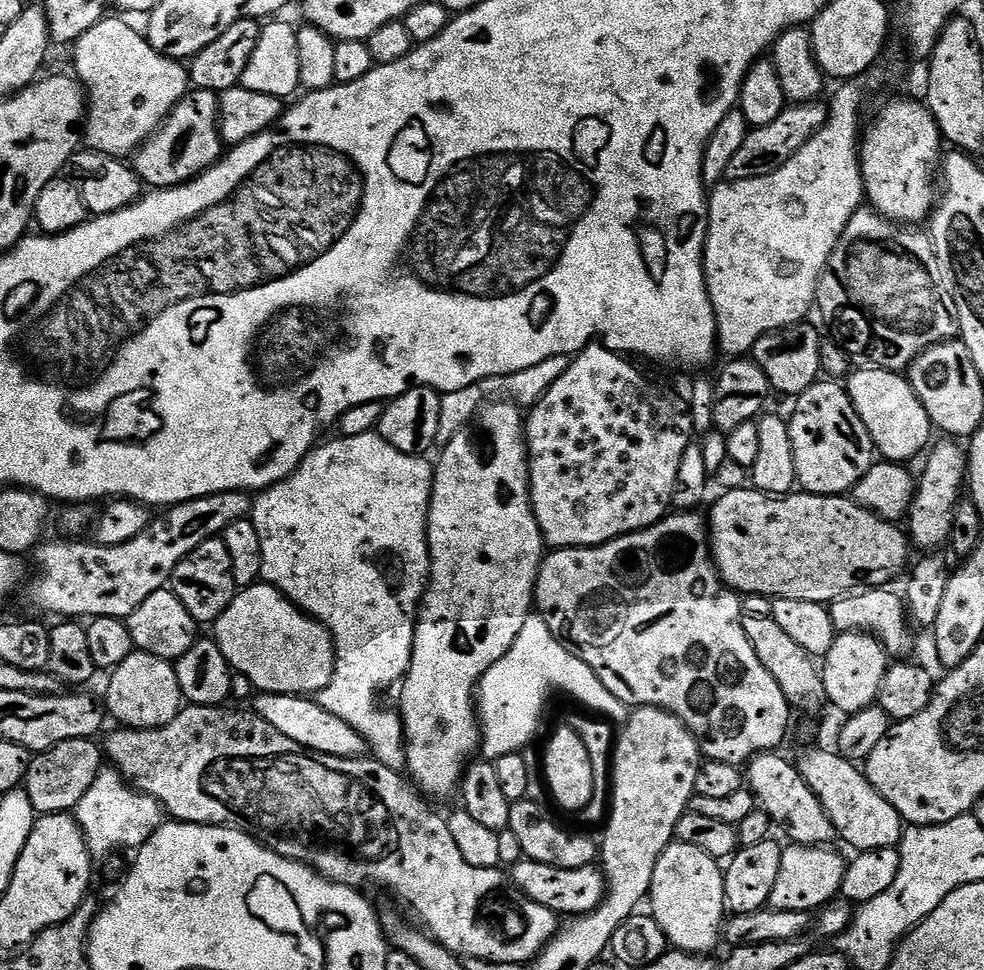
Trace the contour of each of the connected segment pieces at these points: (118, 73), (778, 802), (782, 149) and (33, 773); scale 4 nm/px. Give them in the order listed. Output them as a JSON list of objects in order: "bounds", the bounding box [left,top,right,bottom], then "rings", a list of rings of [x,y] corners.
[{"bounds":[74,18,190,158],"rings":[[[105,18],[97,22],[74,45],[75,75],[91,97],[86,112],[86,144],[91,151],[110,154],[114,158],[128,158],[164,123],[172,109],[190,91],[190,72],[181,61],[165,56],[152,46],[147,35],[135,32],[124,20]]]},{"bounds":[746,754,838,846],"rings":[[[765,754],[762,756],[754,757],[754,759],[751,760],[751,762],[747,765],[747,768],[746,768],[746,784],[747,784],[747,787],[750,789],[750,791],[752,791],[752,793],[756,796],[757,801],[759,801],[759,803],[762,805],[763,811],[767,812],[770,816],[772,816],[772,818],[775,821],[780,822],[780,820],[784,820],[785,826],[788,827],[789,834],[793,836],[793,838],[791,838],[791,839],[793,841],[795,841],[795,843],[797,845],[828,846],[828,845],[831,845],[833,843],[831,841],[832,839],[834,839],[834,838],[837,839],[838,831],[836,828],[836,824],[832,821],[832,818],[831,818],[830,814],[828,813],[827,809],[824,808],[823,802],[820,801],[818,799],[818,797],[816,797],[812,787],[809,786],[808,783],[806,783],[806,781],[804,780],[803,771],[801,771],[801,769],[799,767],[797,767],[797,765],[795,768],[795,766],[792,765],[790,761],[783,760],[783,758],[780,757],[780,754]]]},{"bounds":[728,102,830,180],"rings":[[[809,102],[807,104],[792,104],[785,107],[784,112],[770,122],[770,126],[752,128],[740,143],[740,149],[734,154],[734,158],[728,167],[728,180],[745,180],[746,178],[758,178],[786,166],[814,134],[828,123],[830,108],[824,102]]]},{"bounds":[26,739,102,814],"rings":[[[95,739],[67,740],[48,752],[37,755],[34,763],[28,770],[26,791],[32,799],[37,813],[51,814],[54,812],[71,813],[78,802],[94,786],[98,774],[102,770],[102,748],[96,745]]]}]

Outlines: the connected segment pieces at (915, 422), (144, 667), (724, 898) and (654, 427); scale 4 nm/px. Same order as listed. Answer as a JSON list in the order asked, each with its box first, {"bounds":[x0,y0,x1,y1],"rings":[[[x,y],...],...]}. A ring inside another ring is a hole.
[{"bounds":[846,366,933,462],"rings":[[[864,366],[847,377],[846,387],[862,422],[866,422],[866,430],[870,430],[879,455],[885,461],[912,462],[908,460],[914,459],[920,451],[923,453],[933,443],[932,418],[912,389],[907,375]]]},{"bounds":[107,650,186,728],"rings":[[[134,650],[128,657],[126,658],[126,662],[122,662],[118,665],[116,669],[111,673],[112,681],[108,684],[108,704],[107,707],[110,709],[112,707],[112,712],[114,715],[120,719],[119,723],[121,725],[127,726],[129,728],[165,728],[167,724],[170,722],[174,722],[176,718],[178,718],[180,714],[180,709],[185,707],[186,701],[184,699],[184,695],[182,694],[182,690],[180,689],[180,683],[178,682],[178,674],[176,673],[176,669],[174,667],[173,661],[163,660],[162,658],[158,658],[154,654],[150,654],[149,652],[141,652],[139,650]]]},{"bounds":[650,842,728,953],"rings":[[[673,842],[660,855],[654,870],[650,893],[651,911],[666,930],[668,943],[681,952],[715,953],[720,931],[725,931],[728,895],[724,885],[725,869],[721,861],[693,844]]]},{"bounds":[526,342,694,549],"rings":[[[599,342],[589,344],[569,363],[566,374],[562,374],[562,378],[558,378],[558,382],[554,382],[554,386],[550,386],[550,390],[536,401],[534,407],[529,411],[533,412],[527,413],[526,435],[530,445],[532,507],[536,510],[540,527],[544,529],[545,541],[553,549],[592,548],[595,544],[605,544],[631,532],[641,532],[643,528],[654,526],[658,521],[664,519],[673,507],[682,458],[686,454],[689,444],[694,440],[690,404],[687,399],[679,400],[674,393],[667,392],[666,389],[659,388],[656,384],[651,384],[628,360],[631,359],[625,358],[619,352],[612,352]]]}]

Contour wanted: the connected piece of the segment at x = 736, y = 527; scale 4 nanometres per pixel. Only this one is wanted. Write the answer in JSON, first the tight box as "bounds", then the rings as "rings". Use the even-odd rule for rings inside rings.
{"bounds":[710,486,910,606],"rings":[[[755,486],[729,488],[723,494],[725,496],[713,506],[712,516],[710,515],[712,559],[716,562],[716,567],[723,583],[736,589],[741,594],[753,592],[756,596],[768,596],[767,598],[779,598],[782,600],[806,600],[828,606],[831,605],[832,601],[840,599],[841,596],[849,595],[857,590],[891,585],[891,580],[908,564],[910,540],[906,535],[905,529],[897,526],[891,520],[884,520],[883,517],[876,516],[871,509],[864,508],[863,505],[856,503],[855,500],[847,495],[819,496],[813,492],[793,490],[786,496],[771,496],[768,492],[761,492]]]}

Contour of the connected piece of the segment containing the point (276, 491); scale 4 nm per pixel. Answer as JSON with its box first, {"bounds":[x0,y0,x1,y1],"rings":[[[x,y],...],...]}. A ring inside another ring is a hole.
{"bounds":[250,431,433,773],"rings":[[[379,431],[358,434],[357,436],[341,435],[340,440],[332,440],[329,444],[321,443],[312,449],[301,460],[295,472],[290,473],[282,482],[273,488],[265,488],[255,497],[250,513],[250,519],[256,525],[260,541],[262,542],[262,570],[263,583],[272,584],[284,596],[304,609],[313,619],[320,621],[332,634],[336,642],[336,675],[323,688],[318,699],[320,705],[331,713],[338,714],[350,726],[354,726],[367,740],[370,752],[375,759],[382,761],[388,768],[403,773],[406,768],[408,750],[404,735],[404,722],[399,711],[380,708],[380,692],[387,690],[391,684],[399,685],[408,674],[408,667],[412,665],[412,651],[416,642],[416,622],[424,593],[428,586],[432,570],[432,555],[428,549],[428,511],[432,505],[433,465],[427,464],[424,456],[415,456],[398,450],[382,438]]]}

